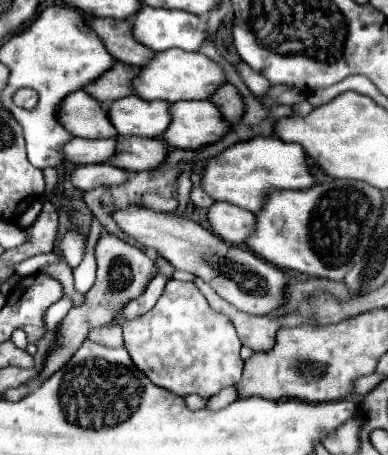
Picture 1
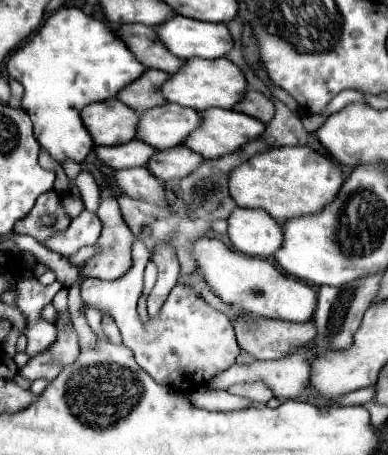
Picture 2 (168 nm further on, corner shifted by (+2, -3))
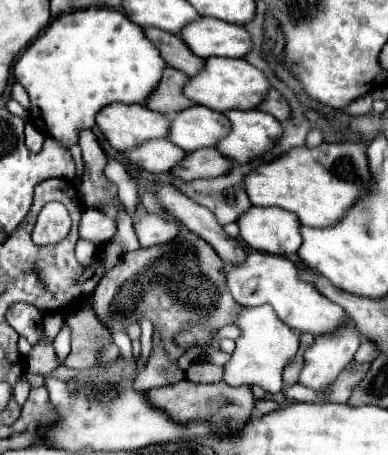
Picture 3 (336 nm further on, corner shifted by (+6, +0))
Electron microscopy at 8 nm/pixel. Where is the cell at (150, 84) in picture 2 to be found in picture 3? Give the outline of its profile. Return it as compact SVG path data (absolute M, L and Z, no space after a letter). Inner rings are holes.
M164 68L158 86L154 88L154 92L150 92L150 96L144 102L144 106L150 108L150 110L154 110L154 112L168 114L168 116L180 112L182 108L192 106L194 102L190 102L182 94L182 86L184 86L186 80L188 78L182 72L178 72L174 68Z

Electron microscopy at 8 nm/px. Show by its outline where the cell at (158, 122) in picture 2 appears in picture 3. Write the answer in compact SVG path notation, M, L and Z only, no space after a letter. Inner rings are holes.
M190 106L174 114L166 138L178 148L190 152L214 146L226 136L228 128L228 120L220 112L204 106Z

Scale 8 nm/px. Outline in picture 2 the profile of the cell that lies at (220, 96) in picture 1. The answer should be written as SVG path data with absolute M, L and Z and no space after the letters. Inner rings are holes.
M248 91L246 97L234 109L250 117L256 117L264 123L270 123L270 119L274 117L274 103L260 91Z

